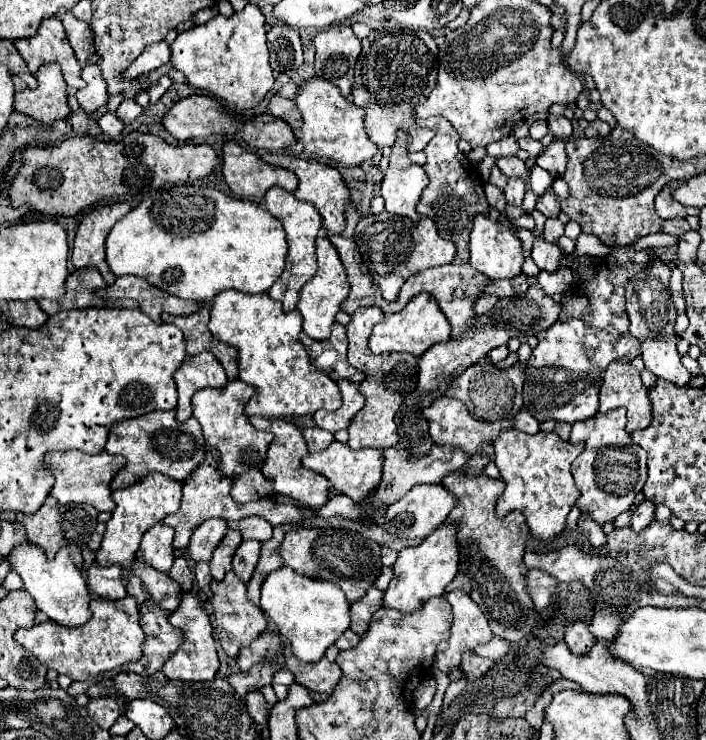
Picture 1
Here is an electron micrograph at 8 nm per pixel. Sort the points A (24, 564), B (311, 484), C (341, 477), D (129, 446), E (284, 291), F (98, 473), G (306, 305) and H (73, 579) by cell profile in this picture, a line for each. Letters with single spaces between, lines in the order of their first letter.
A H
B
C
D
E
F
G

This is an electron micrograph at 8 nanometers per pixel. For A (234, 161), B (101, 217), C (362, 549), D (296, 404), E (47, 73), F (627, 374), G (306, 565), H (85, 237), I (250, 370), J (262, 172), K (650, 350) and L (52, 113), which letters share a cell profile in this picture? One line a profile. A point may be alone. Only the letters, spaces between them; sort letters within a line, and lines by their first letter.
A J
B H
C G
D I
E L
F
K

